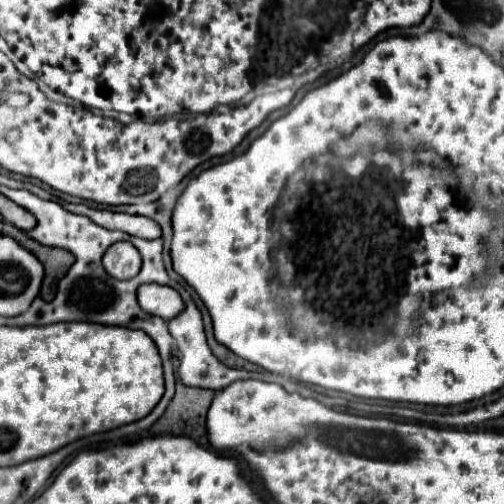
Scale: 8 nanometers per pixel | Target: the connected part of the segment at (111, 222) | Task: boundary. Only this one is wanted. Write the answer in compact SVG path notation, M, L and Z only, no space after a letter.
M69 203L67 209L71 213L85 215L91 221L95 221L97 225L107 227L107 229L125 231L129 235L145 237L145 239L157 239L157 237L161 237L161 227L153 219L149 219L149 217L127 215L127 213L113 213L113 211L101 211L101 209L91 209L87 205L73 205L73 203Z

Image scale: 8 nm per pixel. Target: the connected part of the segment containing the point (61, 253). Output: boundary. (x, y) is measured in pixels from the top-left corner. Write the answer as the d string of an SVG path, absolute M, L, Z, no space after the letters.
M41 243L31 245L31 253L37 255L37 259L41 259L43 267L45 267L45 279L43 279L43 287L41 287L41 297L45 301L51 301L55 297L55 289L57 289L59 279L69 271L75 257L65 249L45 247Z

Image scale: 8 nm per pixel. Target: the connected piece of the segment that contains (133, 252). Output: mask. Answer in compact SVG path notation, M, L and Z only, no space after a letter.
M119 241L105 251L103 267L111 277L131 279L141 269L141 255L129 241Z

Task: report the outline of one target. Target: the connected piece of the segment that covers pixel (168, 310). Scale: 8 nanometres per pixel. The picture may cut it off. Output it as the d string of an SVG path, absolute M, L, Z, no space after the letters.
M141 285L137 291L137 299L143 311L157 315L165 321L177 317L185 309L181 295L167 285Z

